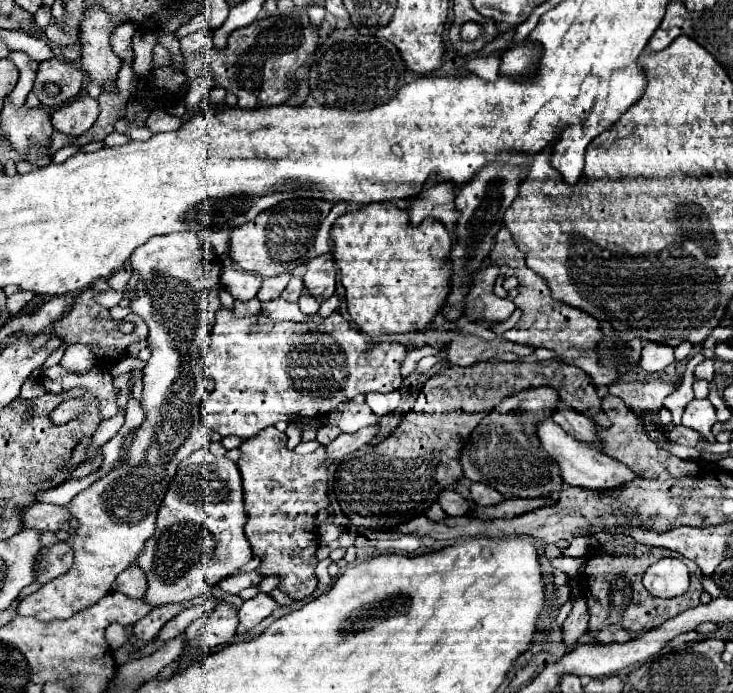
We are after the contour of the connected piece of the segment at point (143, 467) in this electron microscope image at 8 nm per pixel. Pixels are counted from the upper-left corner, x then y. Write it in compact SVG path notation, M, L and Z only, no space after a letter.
M191 231L151 237L147 245L135 249L135 253L131 255L131 267L135 273L139 273L145 285L145 295L131 301L131 311L141 315L149 325L147 341L151 357L143 367L143 401L141 401L141 407L145 411L145 421L135 431L135 437L127 449L127 461L123 461L121 467L113 469L103 479L97 479L85 491L77 493L75 499L67 505L73 511L75 519L79 521L77 535L67 539L73 545L75 563L65 575L45 583L37 593L25 597L17 607L19 615L43 621L69 619L71 615L95 605L101 597L109 595L117 575L129 569L131 565L137 565L137 557L143 551L145 541L155 533L157 511L167 493L169 483L177 473L179 461L187 459L193 451L205 447L211 441L211 433L201 421L201 403L203 397L211 391L213 381L211 377L205 375L203 365L199 361L199 343L203 343L203 339L211 331L215 311L221 305L217 299L217 291L221 289L221 279L211 273L211 267L221 263L219 261L203 263L207 257L209 255L201 245L199 235Z

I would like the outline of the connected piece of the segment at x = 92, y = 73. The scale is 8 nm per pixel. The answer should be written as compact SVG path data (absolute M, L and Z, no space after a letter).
M91 5L83 11L79 25L81 67L97 85L107 85L107 81L113 81L121 67L121 59L113 53L109 43L117 25L119 23L99 5Z

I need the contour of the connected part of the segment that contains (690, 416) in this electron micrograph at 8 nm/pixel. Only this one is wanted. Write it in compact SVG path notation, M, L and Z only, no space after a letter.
M693 399L683 413L683 425L711 437L711 427L717 423L715 407L707 399Z

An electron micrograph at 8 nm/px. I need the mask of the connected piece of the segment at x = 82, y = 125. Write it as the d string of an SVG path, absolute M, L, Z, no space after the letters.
M85 95L85 97L77 97L69 101L67 105L59 107L51 115L51 119L57 131L67 133L67 135L81 135L95 123L97 115L99 115L97 99Z

